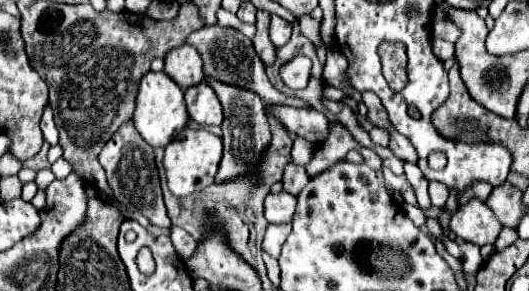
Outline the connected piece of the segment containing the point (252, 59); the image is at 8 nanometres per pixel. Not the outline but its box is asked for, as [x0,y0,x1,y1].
[186,25,308,107]

